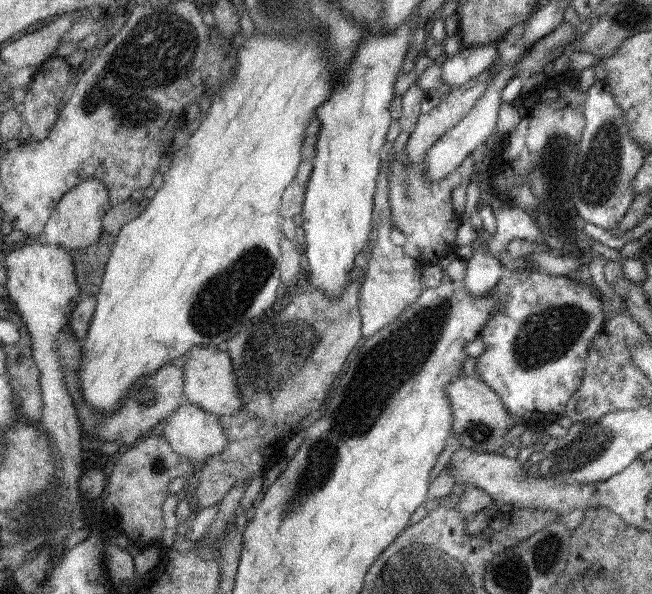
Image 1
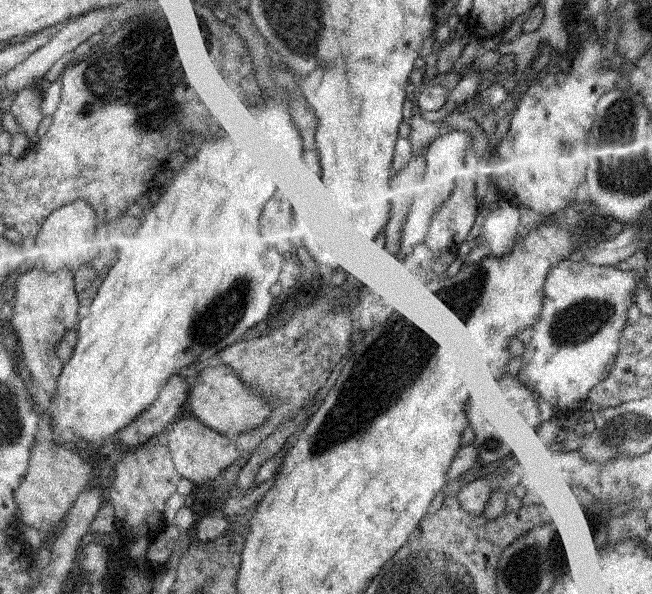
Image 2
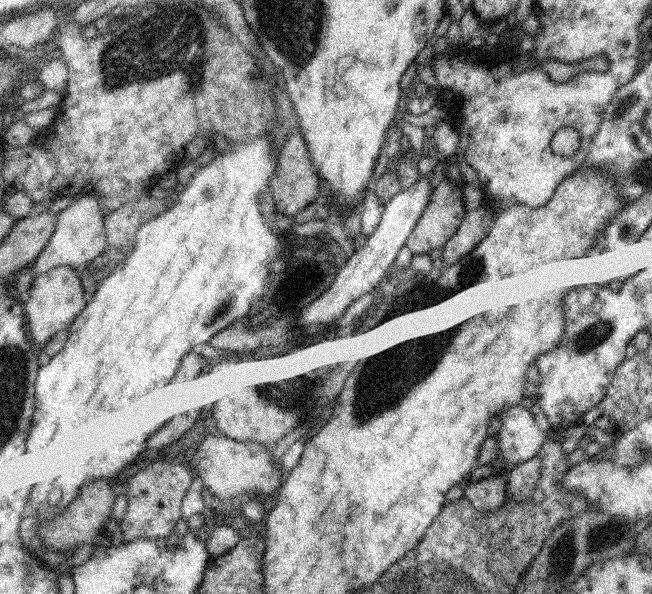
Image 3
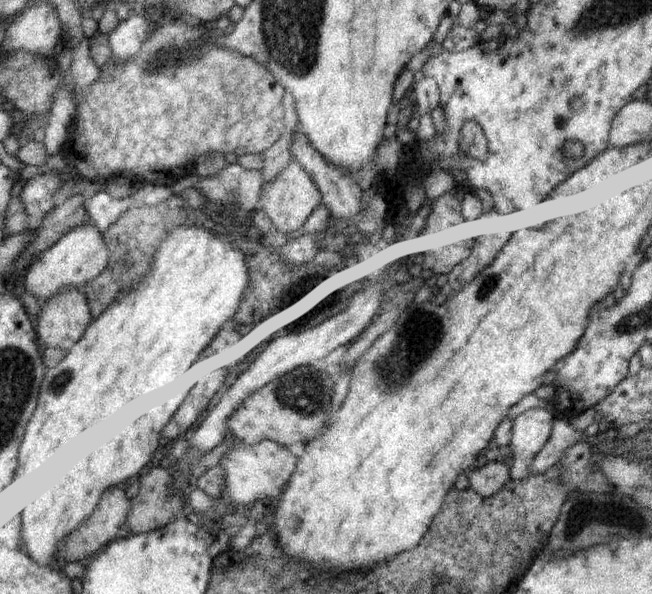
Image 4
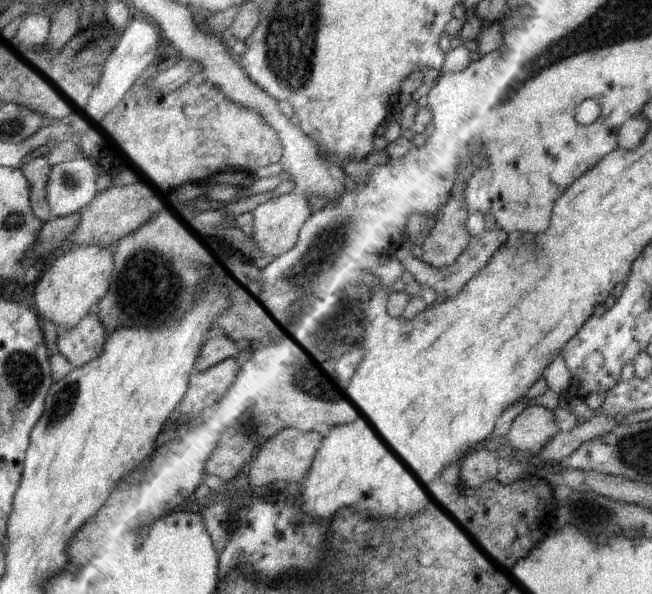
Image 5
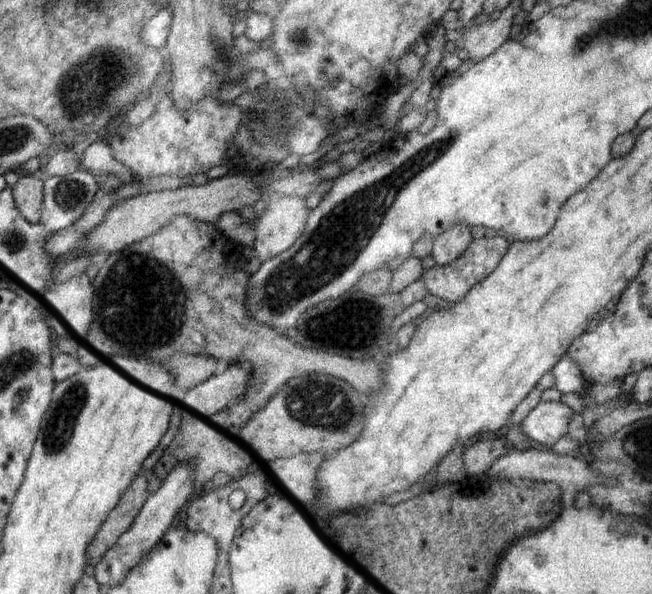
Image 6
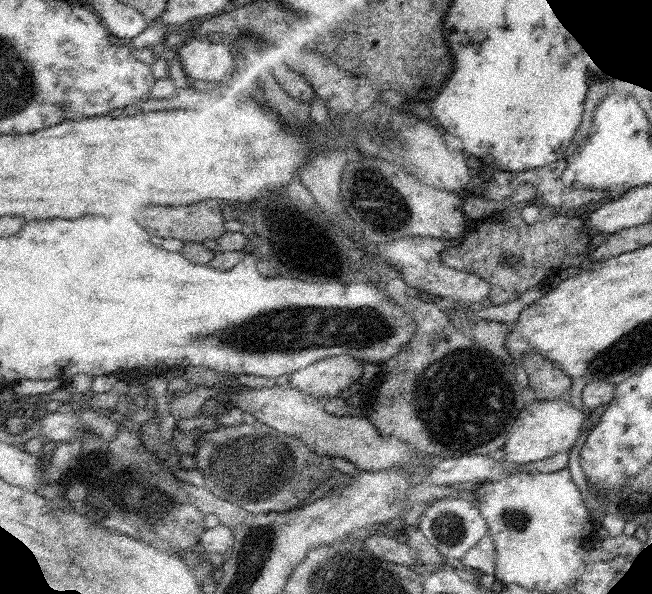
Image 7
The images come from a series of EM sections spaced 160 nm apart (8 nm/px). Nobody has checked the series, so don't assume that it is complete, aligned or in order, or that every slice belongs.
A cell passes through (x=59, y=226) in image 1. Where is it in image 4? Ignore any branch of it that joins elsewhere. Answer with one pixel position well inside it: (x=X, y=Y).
(x=80, y=257)

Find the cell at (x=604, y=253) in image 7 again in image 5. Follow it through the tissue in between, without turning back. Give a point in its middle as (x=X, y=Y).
(x=98, y=534)

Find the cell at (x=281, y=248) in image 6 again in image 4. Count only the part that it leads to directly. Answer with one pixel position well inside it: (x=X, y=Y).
(x=294, y=196)

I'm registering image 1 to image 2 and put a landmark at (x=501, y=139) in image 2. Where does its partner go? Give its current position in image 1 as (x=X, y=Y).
(x=496, y=145)

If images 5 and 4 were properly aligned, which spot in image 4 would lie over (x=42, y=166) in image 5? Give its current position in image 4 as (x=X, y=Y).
(x=30, y=168)

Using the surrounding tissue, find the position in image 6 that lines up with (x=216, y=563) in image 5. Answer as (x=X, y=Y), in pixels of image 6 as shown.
(x=214, y=566)

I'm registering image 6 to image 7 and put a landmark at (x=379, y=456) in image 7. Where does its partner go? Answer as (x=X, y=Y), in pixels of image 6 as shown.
(x=180, y=208)

